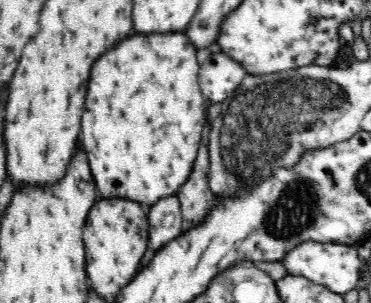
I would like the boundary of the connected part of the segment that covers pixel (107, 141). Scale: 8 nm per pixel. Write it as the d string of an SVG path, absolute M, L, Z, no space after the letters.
M131 33L119 41L115 49L103 53L103 57L95 61L95 67L91 67L85 113L81 121L81 143L89 157L95 183L105 199L127 197L153 207L153 204L163 201L163 197L177 197L179 187L191 175L187 171L197 157L199 143L203 139L203 121L210 104L199 93L199 63L195 53L197 49L185 33L153 33L147 37Z

